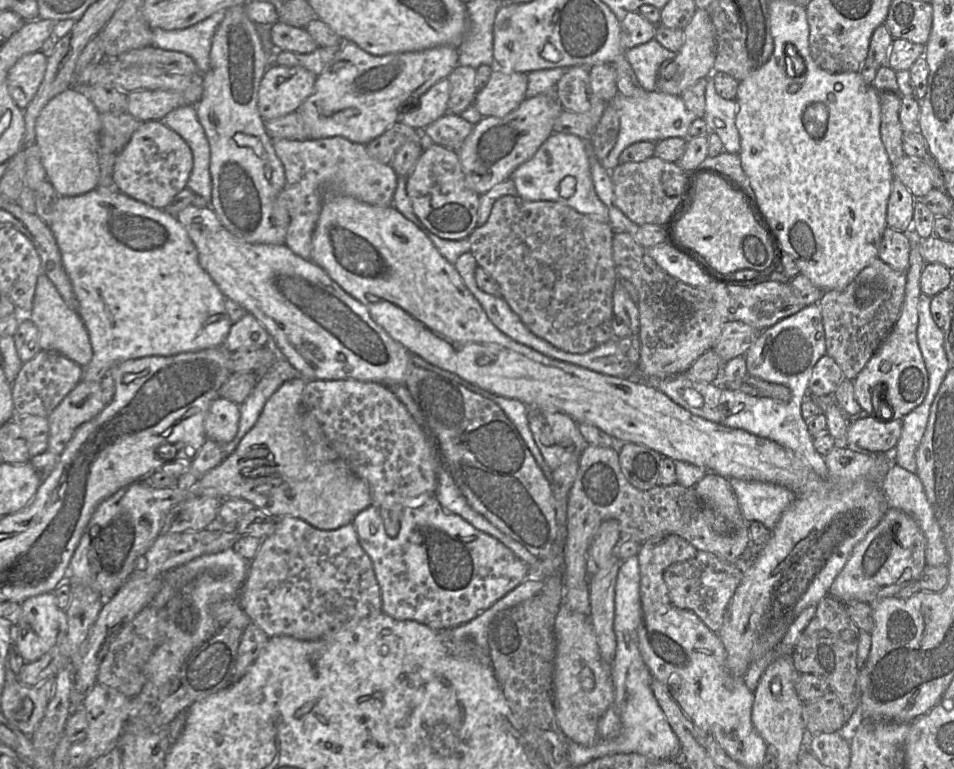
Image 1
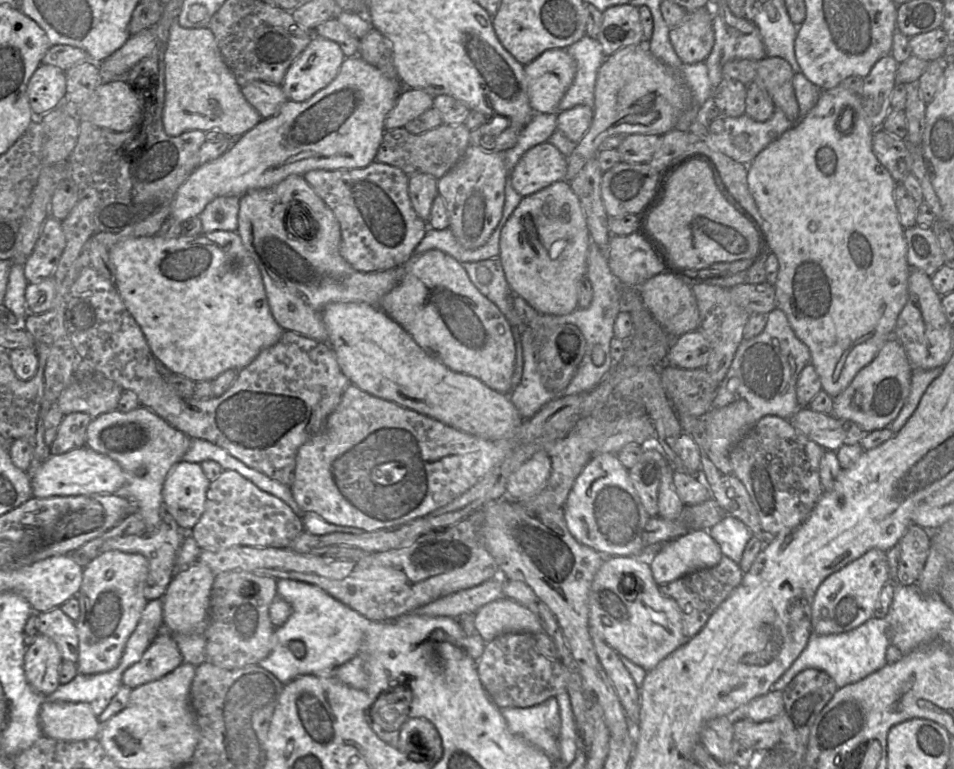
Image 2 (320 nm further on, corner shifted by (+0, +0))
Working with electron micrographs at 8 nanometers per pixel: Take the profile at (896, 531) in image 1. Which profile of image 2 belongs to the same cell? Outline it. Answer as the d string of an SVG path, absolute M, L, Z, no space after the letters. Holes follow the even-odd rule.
M873 548L829 575L818 587L812 603L812 632L820 635L852 630L873 617L880 593L890 581L887 552Z

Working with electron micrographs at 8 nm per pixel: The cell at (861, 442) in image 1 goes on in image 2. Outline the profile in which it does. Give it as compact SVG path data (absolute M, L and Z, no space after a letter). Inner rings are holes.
M805 406L800 407L789 422L824 450L836 452L844 444L842 421L832 414L816 412Z

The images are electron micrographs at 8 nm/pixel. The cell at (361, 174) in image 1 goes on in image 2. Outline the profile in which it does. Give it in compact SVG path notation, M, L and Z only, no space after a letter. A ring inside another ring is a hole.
M375 160L364 168L312 170L303 177L339 222L340 254L356 271L374 273L401 268L429 228L412 207L409 176L397 167Z

